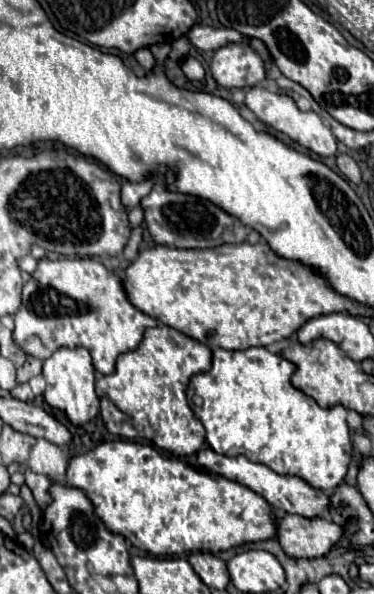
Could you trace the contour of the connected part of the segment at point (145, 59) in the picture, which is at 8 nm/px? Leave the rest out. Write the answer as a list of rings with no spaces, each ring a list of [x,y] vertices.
[[[148,48],[138,50],[134,56],[136,56],[136,60],[142,64],[142,68],[144,68],[144,70],[152,70],[152,68],[154,68],[154,64],[156,64],[156,62],[154,62],[154,56],[150,54],[150,50],[148,50]]]

